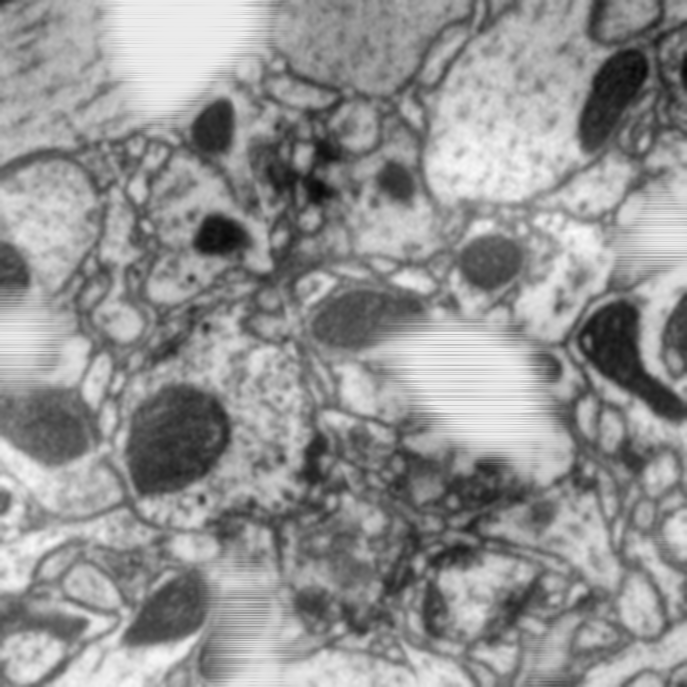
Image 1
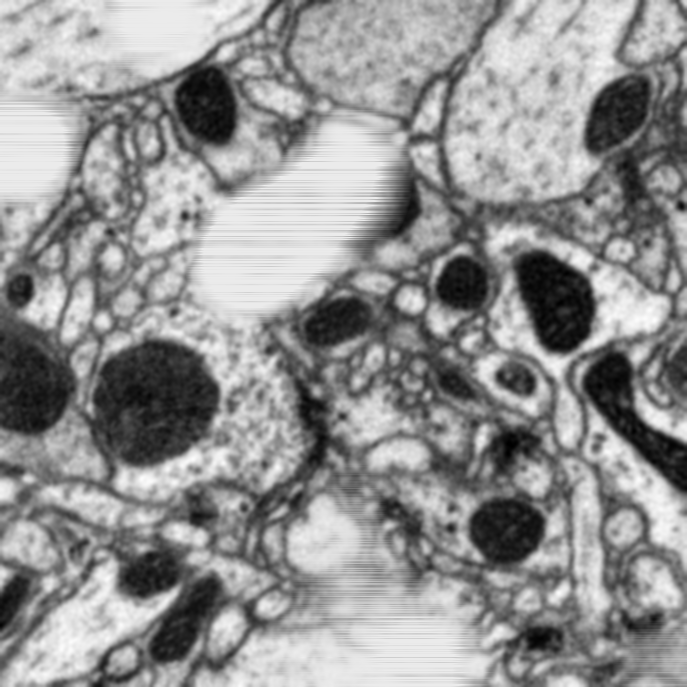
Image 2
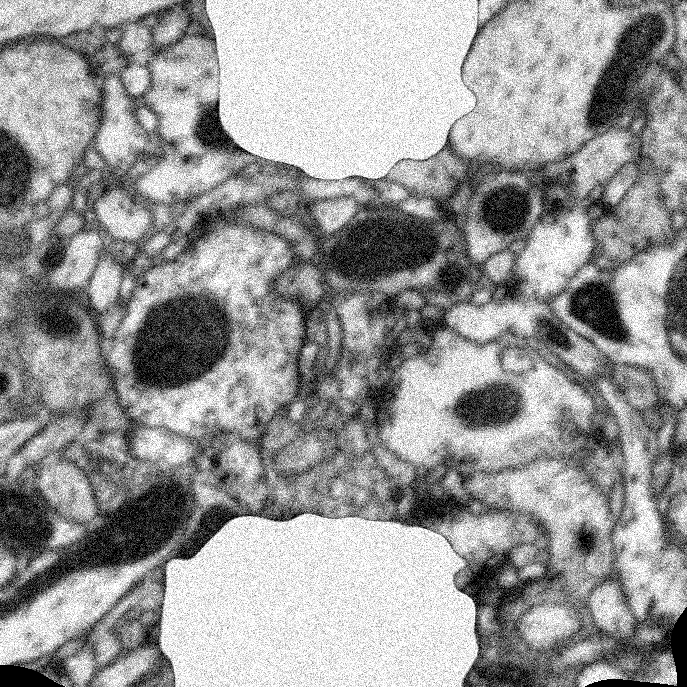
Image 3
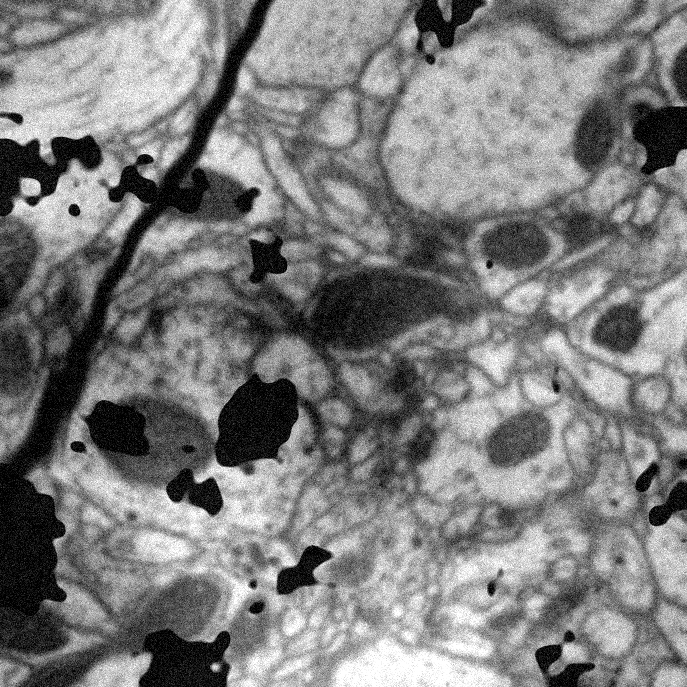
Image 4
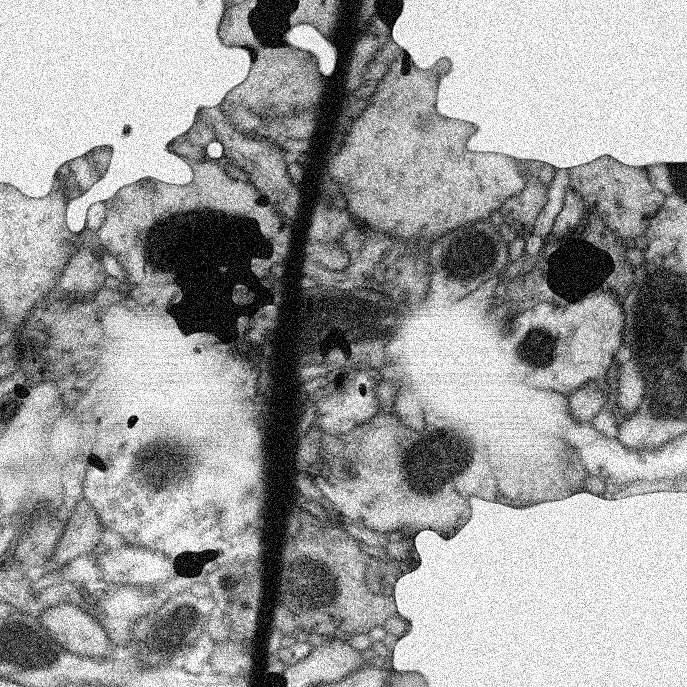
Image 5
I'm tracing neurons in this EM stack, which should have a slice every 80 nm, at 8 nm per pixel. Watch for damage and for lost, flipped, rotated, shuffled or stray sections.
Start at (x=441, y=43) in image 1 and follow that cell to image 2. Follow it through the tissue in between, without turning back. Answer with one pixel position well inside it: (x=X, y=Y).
(x=429, y=122)

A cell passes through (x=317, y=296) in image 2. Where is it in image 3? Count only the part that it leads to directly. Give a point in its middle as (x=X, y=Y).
(x=333, y=215)

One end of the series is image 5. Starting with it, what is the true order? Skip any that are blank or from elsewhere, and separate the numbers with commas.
5, 4, 3, 1, 2

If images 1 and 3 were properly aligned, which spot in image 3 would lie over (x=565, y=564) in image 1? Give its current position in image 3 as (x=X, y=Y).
(x=549, y=535)

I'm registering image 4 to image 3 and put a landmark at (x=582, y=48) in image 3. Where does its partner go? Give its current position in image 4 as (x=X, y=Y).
(x=548, y=84)

